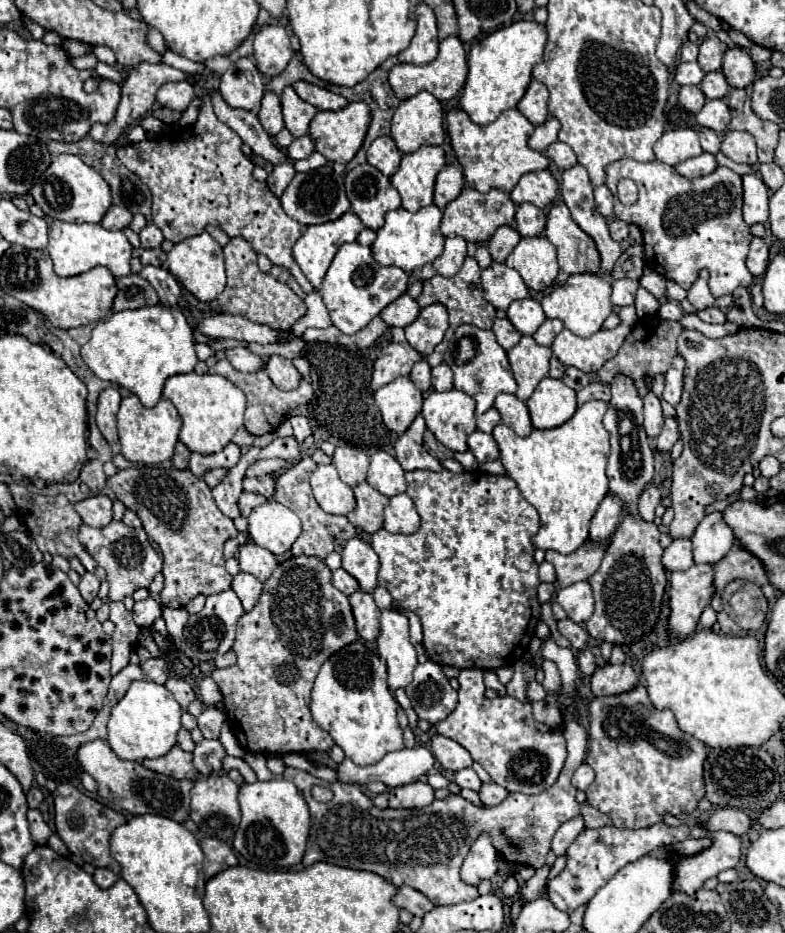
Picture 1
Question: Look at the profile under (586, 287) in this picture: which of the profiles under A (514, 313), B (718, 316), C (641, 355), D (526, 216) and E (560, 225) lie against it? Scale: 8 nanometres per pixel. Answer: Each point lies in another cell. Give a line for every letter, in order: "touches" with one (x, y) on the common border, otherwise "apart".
A: touches (543, 310)
B: apart
C: apart
D: apart
E: touches (584, 273)

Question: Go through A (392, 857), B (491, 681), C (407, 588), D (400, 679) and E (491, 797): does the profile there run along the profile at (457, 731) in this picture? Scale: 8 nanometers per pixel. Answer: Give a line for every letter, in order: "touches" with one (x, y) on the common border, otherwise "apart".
A: touches (557, 776)
B: touches (483, 680)
C: touches (473, 667)
D: apart
E: touches (500, 785)

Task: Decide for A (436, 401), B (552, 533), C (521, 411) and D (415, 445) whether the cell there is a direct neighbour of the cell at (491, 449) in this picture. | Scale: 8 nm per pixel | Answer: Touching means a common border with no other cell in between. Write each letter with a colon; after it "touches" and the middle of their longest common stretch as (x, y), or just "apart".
A: touches (467, 439)
B: touches (497, 445)
C: apart
D: apart

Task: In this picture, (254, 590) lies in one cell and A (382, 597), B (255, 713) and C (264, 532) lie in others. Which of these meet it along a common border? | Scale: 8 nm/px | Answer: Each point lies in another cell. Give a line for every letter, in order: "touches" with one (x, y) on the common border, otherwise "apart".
A: apart
B: touches (257, 600)
C: apart

